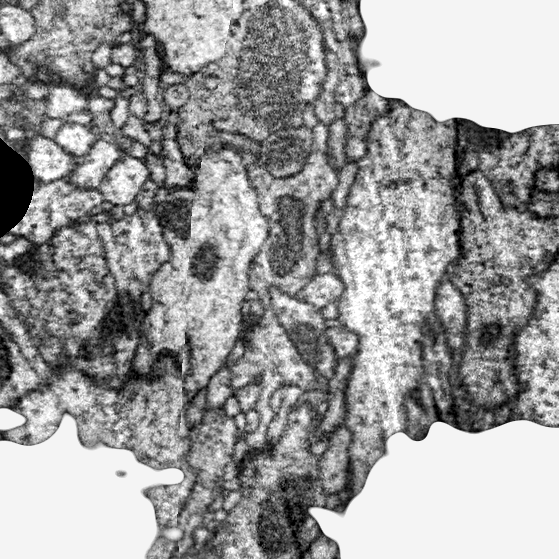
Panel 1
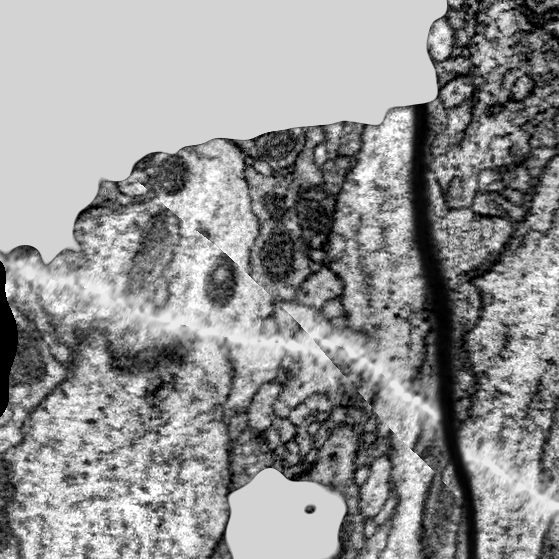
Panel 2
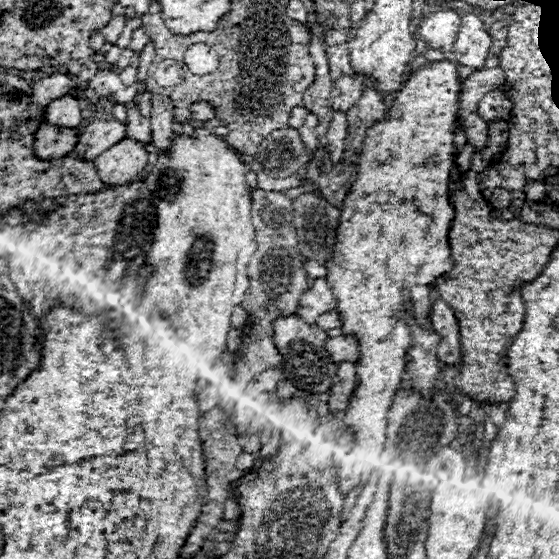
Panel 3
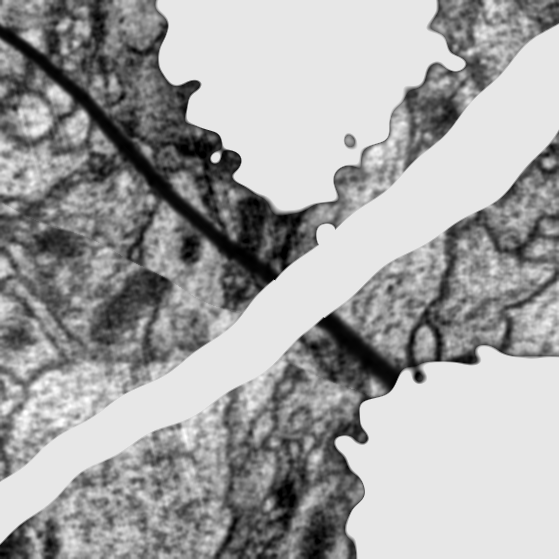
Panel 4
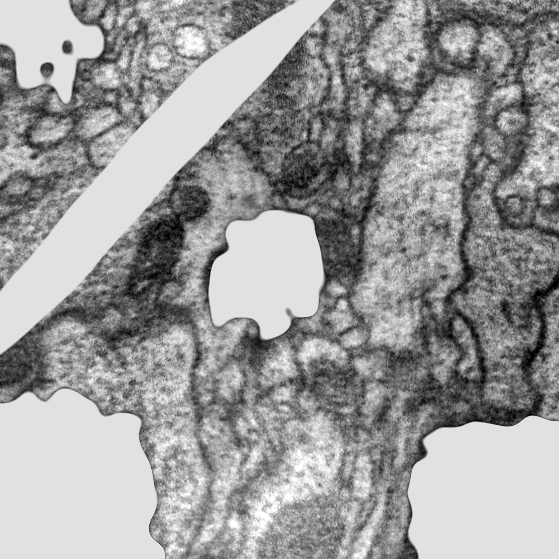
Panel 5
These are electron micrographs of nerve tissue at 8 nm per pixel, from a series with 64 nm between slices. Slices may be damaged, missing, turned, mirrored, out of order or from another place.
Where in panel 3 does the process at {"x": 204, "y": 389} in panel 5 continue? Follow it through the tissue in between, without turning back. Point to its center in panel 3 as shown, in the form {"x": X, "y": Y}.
{"x": 208, "y": 399}

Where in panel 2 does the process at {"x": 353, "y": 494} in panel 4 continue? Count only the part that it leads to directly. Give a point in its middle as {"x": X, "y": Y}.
{"x": 374, "y": 493}

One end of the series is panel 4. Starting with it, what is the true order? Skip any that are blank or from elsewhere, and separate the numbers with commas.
4, 1, 2, 3, 5

